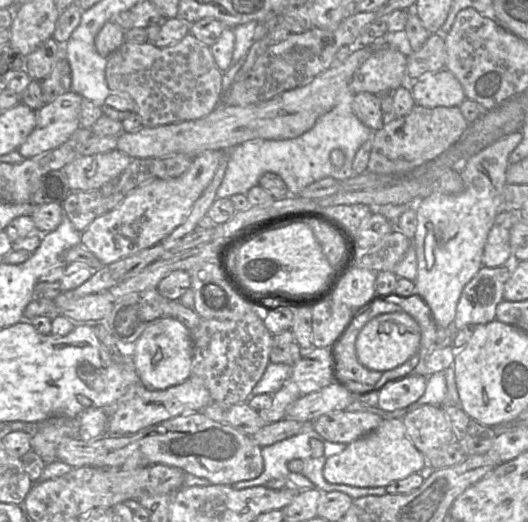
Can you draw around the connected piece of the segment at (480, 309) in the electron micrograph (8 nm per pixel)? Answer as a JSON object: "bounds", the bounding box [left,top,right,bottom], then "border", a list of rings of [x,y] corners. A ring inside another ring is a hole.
{"bounds":[453,264,512,329],"border":[[[512,264],[498,268],[482,266],[462,291],[453,322],[456,329],[496,320],[496,308],[504,300],[505,284],[511,273]]]}

